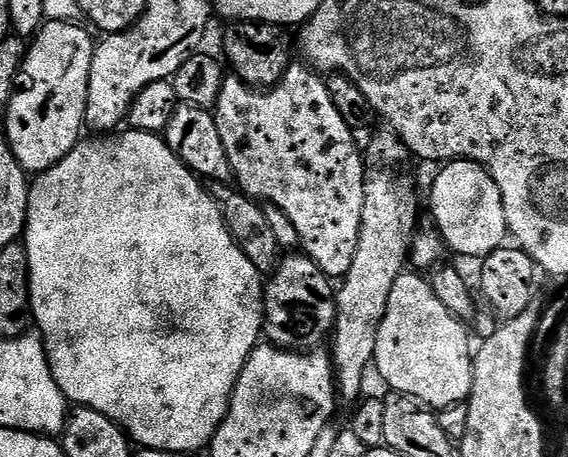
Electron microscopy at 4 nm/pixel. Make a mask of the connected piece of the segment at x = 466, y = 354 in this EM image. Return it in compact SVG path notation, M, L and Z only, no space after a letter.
M404 271L393 282L393 294L389 294L389 306L377 334L373 364L379 367L390 391L412 396L432 410L442 410L470 397L475 373L472 337L469 332L467 337L464 321L433 294L430 283L414 274L419 275Z

